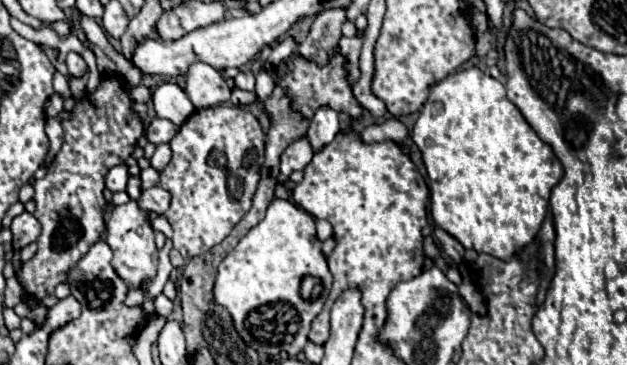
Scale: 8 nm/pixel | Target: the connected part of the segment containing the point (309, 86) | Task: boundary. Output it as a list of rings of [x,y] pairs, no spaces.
[[[334,48],[332,56],[328,58],[328,62],[324,66],[318,66],[316,62],[302,58],[300,54],[292,54],[292,56],[284,58],[276,66],[276,70],[272,70],[272,80],[290,98],[290,108],[294,112],[298,112],[304,120],[310,120],[314,116],[314,112],[320,110],[322,106],[330,106],[332,110],[346,114],[350,120],[360,120],[362,118],[362,106],[354,98],[348,74],[350,74],[350,70],[346,68],[346,58],[342,56],[340,48]]]

